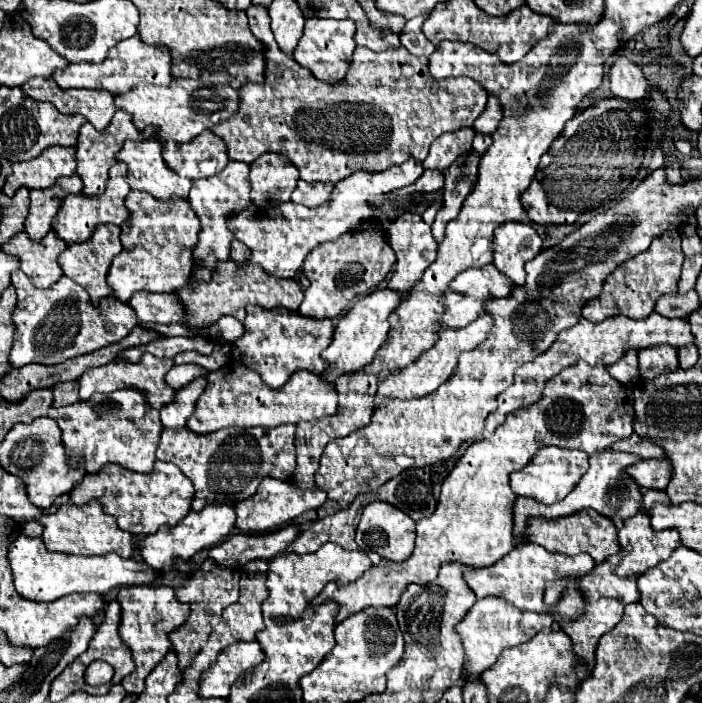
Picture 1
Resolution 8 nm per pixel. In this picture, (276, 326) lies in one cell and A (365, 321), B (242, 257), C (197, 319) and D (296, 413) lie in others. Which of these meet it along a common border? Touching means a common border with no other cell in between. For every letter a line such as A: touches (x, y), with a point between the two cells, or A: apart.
A: touches (324, 349)
B: apart
C: touches (265, 308)
D: touches (270, 385)

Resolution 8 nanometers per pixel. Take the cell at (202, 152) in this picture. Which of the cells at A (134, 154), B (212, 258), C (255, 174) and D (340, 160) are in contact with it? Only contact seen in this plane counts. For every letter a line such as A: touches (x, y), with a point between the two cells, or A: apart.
A: touches (169, 166)
B: touches (213, 175)
C: apart
D: touches (224, 142)

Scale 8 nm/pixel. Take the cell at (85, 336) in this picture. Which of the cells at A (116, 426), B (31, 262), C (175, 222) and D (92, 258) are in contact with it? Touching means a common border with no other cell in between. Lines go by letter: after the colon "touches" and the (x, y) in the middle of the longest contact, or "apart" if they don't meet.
A: apart
B: touches (36, 285)
C: touches (120, 299)
D: touches (86, 290)

